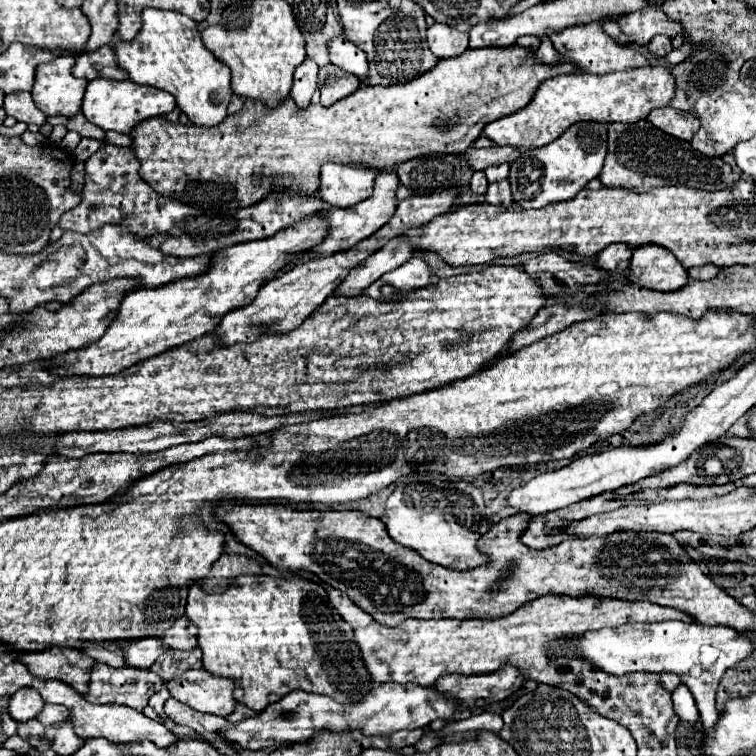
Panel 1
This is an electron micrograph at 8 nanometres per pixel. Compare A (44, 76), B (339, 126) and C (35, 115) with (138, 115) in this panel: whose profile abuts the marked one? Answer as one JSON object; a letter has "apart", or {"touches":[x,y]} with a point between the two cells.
{"A":{"touches":[83,95]},"B":{"touches":[145,120]},"C":"apart"}

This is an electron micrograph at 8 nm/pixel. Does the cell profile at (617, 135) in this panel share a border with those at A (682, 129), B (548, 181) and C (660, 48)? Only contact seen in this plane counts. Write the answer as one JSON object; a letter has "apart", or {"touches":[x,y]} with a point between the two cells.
{"A":{"touches":[667,132]},"B":{"touches":[606,151]},"C":"apart"}

